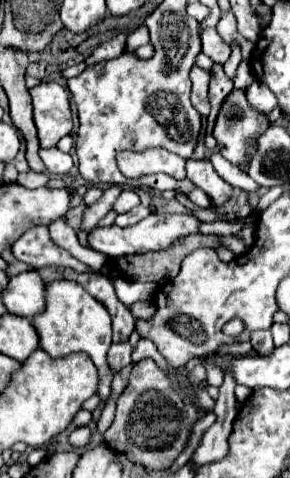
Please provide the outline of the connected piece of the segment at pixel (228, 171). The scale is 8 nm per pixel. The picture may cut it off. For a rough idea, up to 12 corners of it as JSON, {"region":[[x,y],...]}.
{"region":[[215,153],[209,161],[215,171],[243,191],[257,191],[257,185],[237,165]]}

